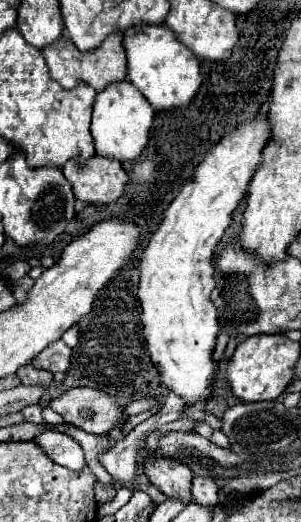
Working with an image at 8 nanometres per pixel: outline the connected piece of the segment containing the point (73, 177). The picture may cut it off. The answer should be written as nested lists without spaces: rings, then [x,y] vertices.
[[[97,154],[81,164],[67,162],[63,166],[63,174],[71,182],[73,194],[77,196],[77,200],[83,200],[83,202],[103,202],[103,204],[113,202],[123,194],[123,186],[127,182],[127,174],[121,168],[121,162],[113,162],[111,158],[97,158]]]

